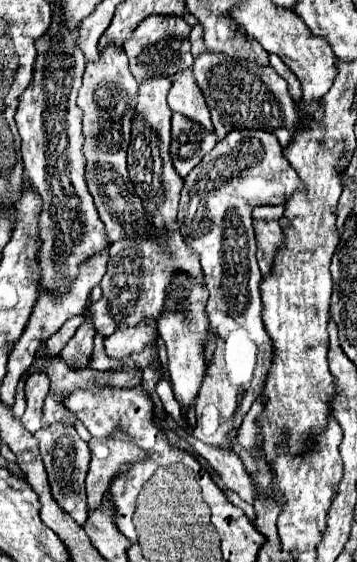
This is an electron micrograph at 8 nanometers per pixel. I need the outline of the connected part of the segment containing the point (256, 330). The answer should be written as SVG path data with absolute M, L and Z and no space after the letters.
M235 129L227 133L207 155L205 159L185 177L185 185L179 201L179 231L185 237L187 245L199 255L205 287L209 291L207 303L207 319L209 331L215 337L215 351L209 361L209 367L203 375L201 389L197 393L195 411L197 411L197 427L191 433L195 439L203 443L217 445L229 449L227 433L229 429L239 429L245 413L251 403L257 399L265 385L265 371L269 371L269 357L273 357L273 347L269 345L269 335L265 333L261 321L261 271L255 259L255 241L253 241L253 225L251 211L257 205L283 205L293 191L301 189L301 179L293 173L293 167L283 157L283 149L269 131L259 129Z

